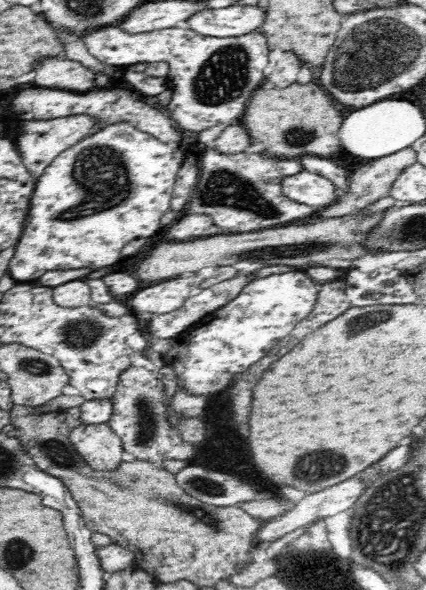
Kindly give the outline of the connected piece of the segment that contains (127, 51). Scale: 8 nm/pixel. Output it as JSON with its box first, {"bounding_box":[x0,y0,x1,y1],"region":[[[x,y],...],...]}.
{"bounding_box":[81,25,270,132],"region":[[[113,25],[92,29],[81,36],[89,54],[109,67],[124,66],[128,68],[139,63],[149,64],[159,61],[169,63],[169,75],[166,76],[166,79],[170,102],[165,110],[171,119],[175,119],[176,125],[181,125],[187,131],[200,132],[213,125],[222,123],[227,126],[240,121],[253,92],[265,84],[263,69],[269,63],[270,50],[266,37],[260,32],[251,31],[251,33],[245,33],[239,37],[211,37],[198,34],[193,29],[171,26],[145,33],[127,33],[126,30]]]}

